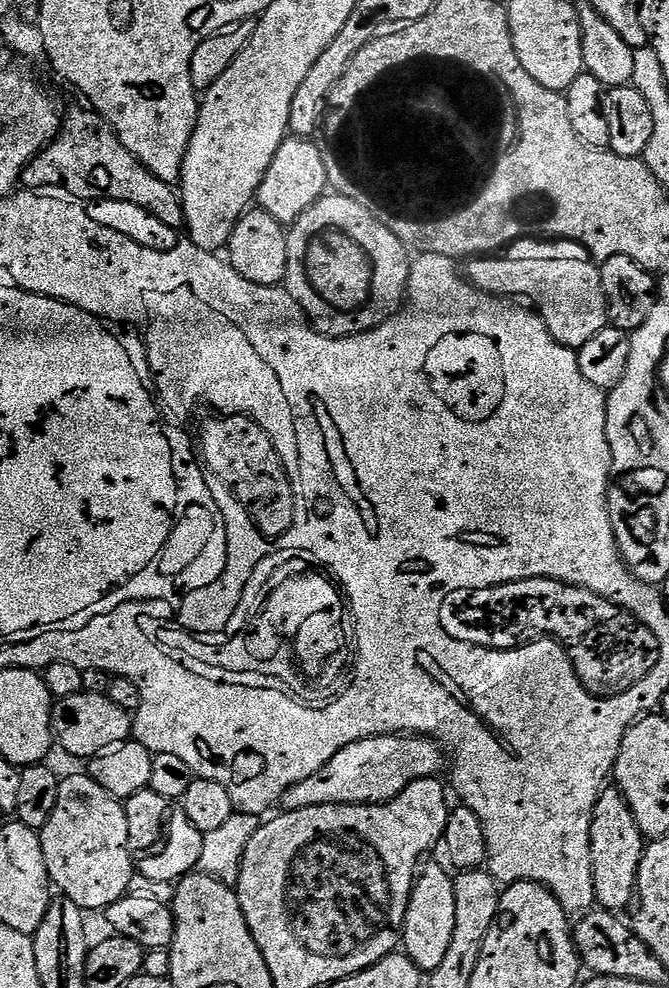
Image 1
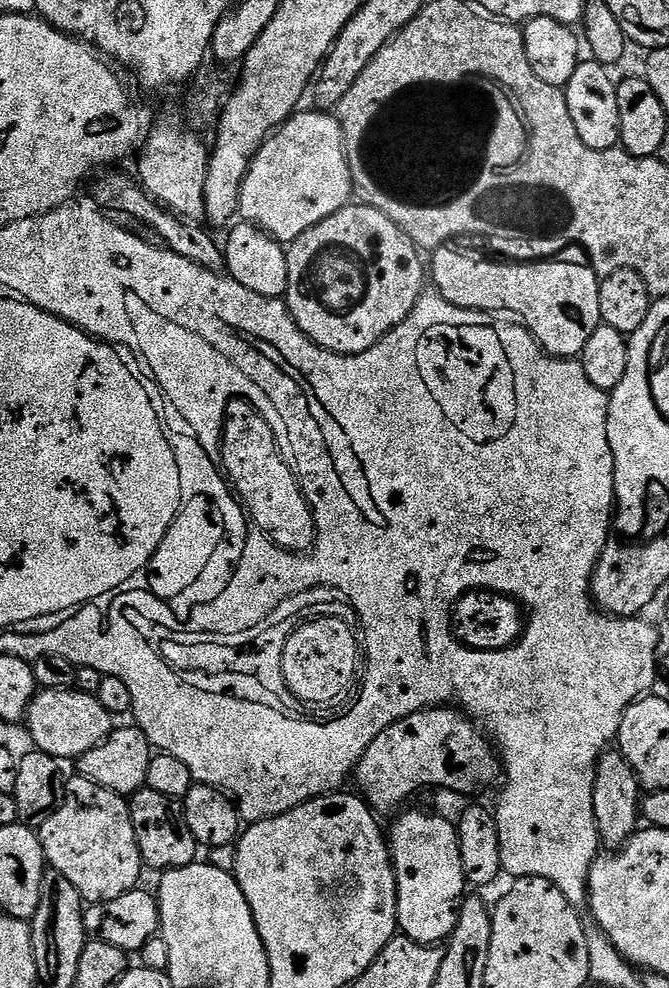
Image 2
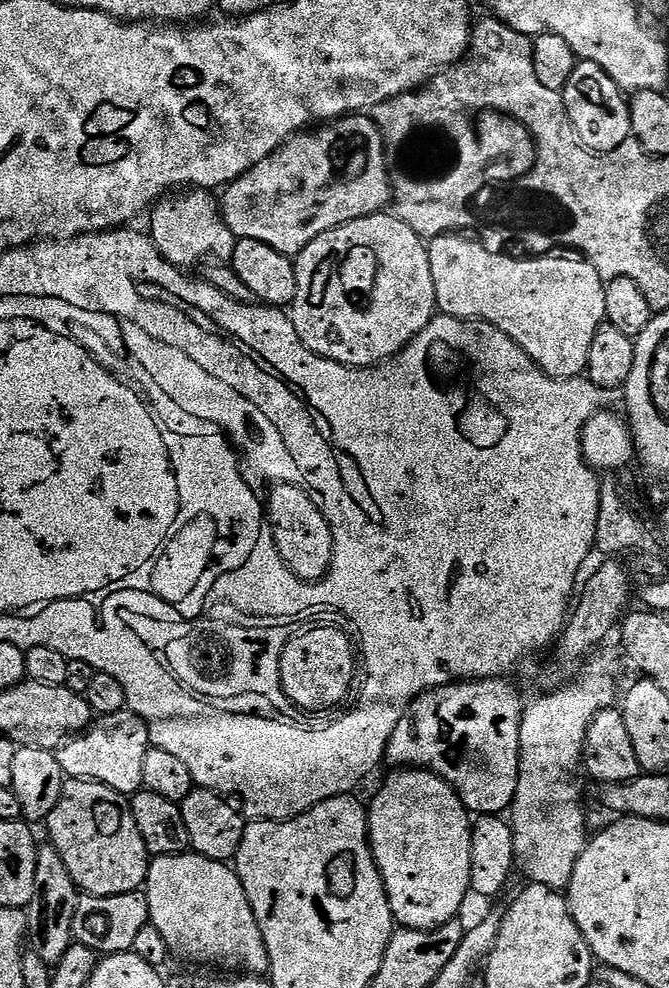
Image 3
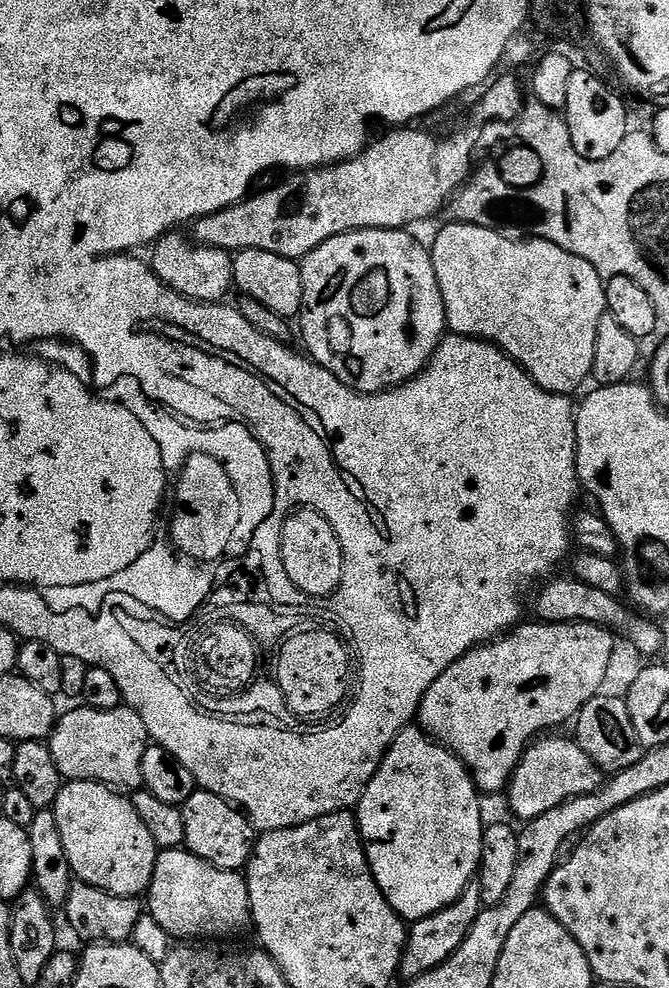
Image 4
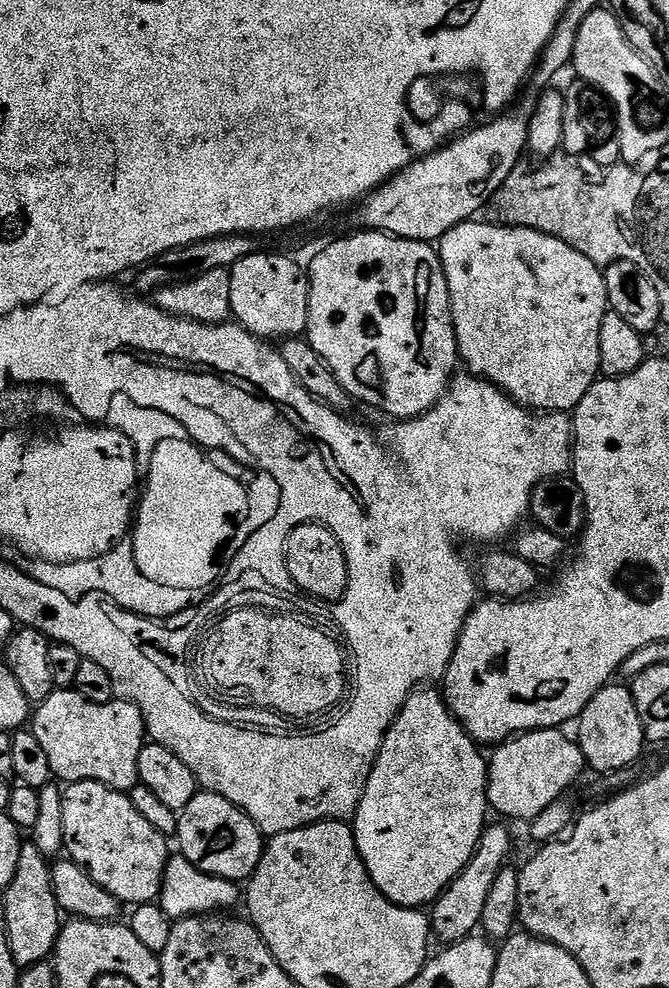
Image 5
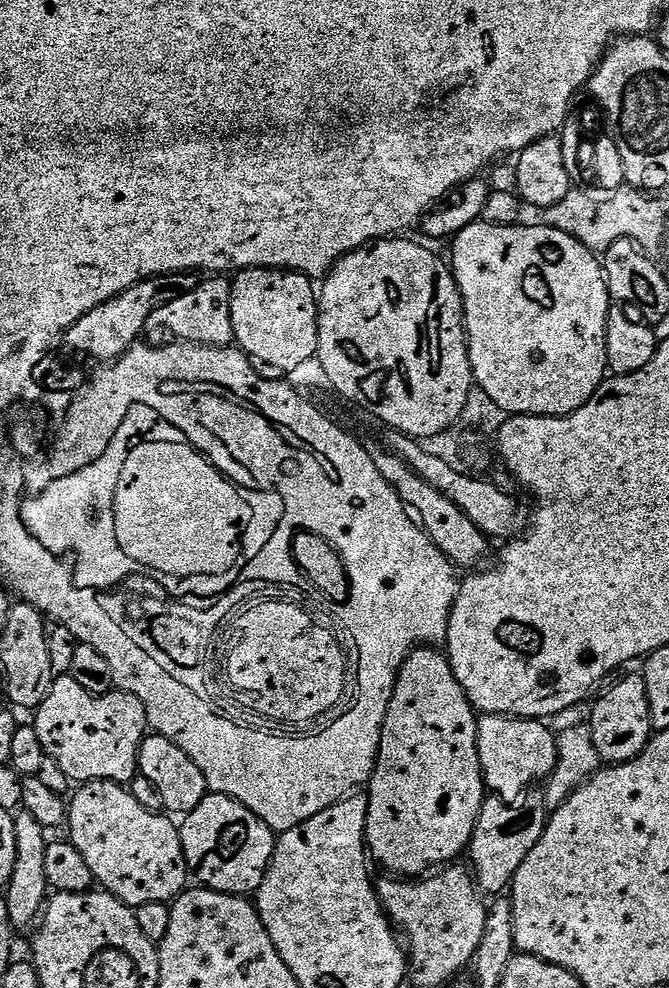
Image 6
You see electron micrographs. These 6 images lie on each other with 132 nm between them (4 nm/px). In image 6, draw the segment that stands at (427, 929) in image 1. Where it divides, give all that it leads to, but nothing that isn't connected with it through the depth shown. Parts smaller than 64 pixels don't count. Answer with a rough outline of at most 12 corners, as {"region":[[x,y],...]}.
{"region":[[447,655],[404,659],[366,785],[396,878],[465,855],[486,799]]}

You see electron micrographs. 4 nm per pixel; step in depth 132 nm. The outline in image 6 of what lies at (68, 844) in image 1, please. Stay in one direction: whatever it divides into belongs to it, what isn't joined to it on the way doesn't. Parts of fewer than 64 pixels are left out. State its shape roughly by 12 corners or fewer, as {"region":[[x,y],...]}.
{"region":[[125,785],[73,791],[66,829],[131,909],[190,880],[180,829]]}

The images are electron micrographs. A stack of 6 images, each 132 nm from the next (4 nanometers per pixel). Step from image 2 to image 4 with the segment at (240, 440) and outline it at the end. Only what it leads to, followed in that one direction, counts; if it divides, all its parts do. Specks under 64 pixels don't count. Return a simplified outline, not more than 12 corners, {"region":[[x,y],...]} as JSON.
{"region":[[314,508],[284,522],[282,566],[308,596],[340,589],[342,542]]}

